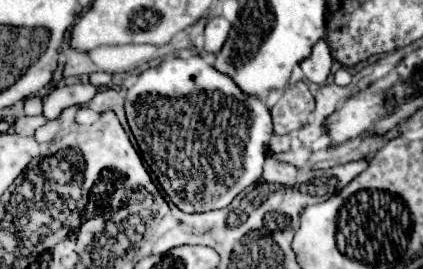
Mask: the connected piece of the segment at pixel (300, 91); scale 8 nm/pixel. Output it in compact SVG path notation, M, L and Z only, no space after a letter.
M304 81L290 83L286 87L286 93L282 99L274 105L270 111L274 133L290 133L298 127L302 127L308 119L308 115L314 111L314 97Z

